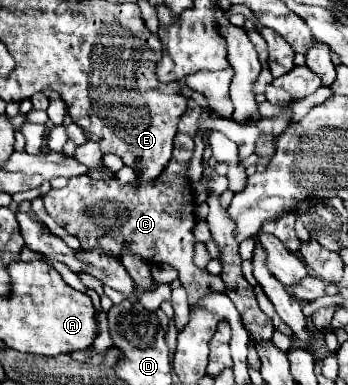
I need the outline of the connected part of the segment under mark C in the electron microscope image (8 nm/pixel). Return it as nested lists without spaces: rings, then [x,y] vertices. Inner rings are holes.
[[[189,103],[189,109],[179,121],[179,131],[175,135],[173,157],[165,171],[153,183],[137,179],[135,183],[119,185],[117,179],[93,181],[87,175],[71,177],[65,189],[51,189],[43,195],[45,211],[51,215],[69,235],[81,241],[81,249],[89,251],[101,245],[107,253],[115,255],[115,243],[127,243],[133,253],[141,255],[149,263],[169,263],[179,271],[179,281],[187,289],[189,303],[195,307],[205,295],[213,291],[225,293],[225,283],[220,275],[211,275],[193,263],[195,237],[193,227],[197,223],[193,213],[193,197],[187,183],[187,163],[193,157],[197,125],[203,117],[203,107]]]

